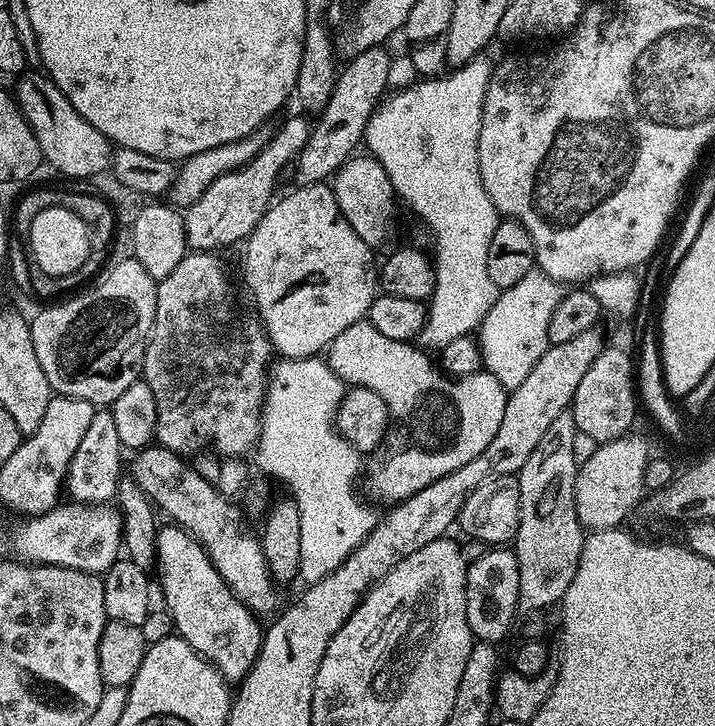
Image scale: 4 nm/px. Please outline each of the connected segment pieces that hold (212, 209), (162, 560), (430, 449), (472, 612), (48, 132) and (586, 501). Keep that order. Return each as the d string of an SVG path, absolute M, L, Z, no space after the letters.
M303 115L300 116L292 116L280 129L277 127L268 145L253 160L210 182L210 186L206 186L206 194L202 194L202 198L198 198L198 202L189 208L183 209L186 238L191 251L215 253L220 250L216 248L228 248L239 240L240 243L247 241L254 226L258 226L266 214L269 204L273 203L277 195L276 183L284 167L287 164L289 167L295 161L296 155L304 149L312 134L313 125L304 121Z
M179 526L161 527L156 533L156 566L160 572L158 592L164 595L163 607L171 614L175 635L182 637L195 652L199 652L224 676L225 681L239 682L252 668L260 653L260 643L264 640L261 621L226 586L226 582L212 565L212 559L204 552L198 541Z
M367 319L354 322L354 326L346 326L338 338L334 338L326 349L326 363L332 367L334 374L348 386L363 386L380 395L388 407L389 417L400 425L393 427L384 437L382 446L367 457L362 468L362 486L371 496L381 500L384 506L391 506L401 500L418 494L418 490L426 490L430 482L442 478L442 474L450 474L458 470L458 466L466 466L466 462L474 462L490 442L494 442L494 434L498 434L498 425L502 423L502 414L506 410L509 389L494 378L487 370L453 378L443 371L435 359L432 360L425 349L406 340L386 338L386 334L378 334Z
M496 546L469 563L466 578L466 618L477 641L500 642L511 628L513 631L514 621L518 616L516 603L519 593L515 551L504 546Z
M36 70L25 71L15 81L17 84L16 88L14 87L14 95L30 130L34 130L34 138L38 138L40 154L46 161L47 167L49 164L50 167L57 168L64 176L96 176L99 172L107 173L112 163L113 145L102 133L94 130L94 126L90 126L90 122L86 122L86 118L82 118L82 114L78 114L74 106L70 106L66 94L58 90L54 81L49 80L47 75L34 71Z
M631 434L597 446L590 459L576 470L574 506L578 510L580 525L594 532L621 527L625 523L623 520L635 510L640 495L641 500L645 495L644 471L647 465L644 445Z

